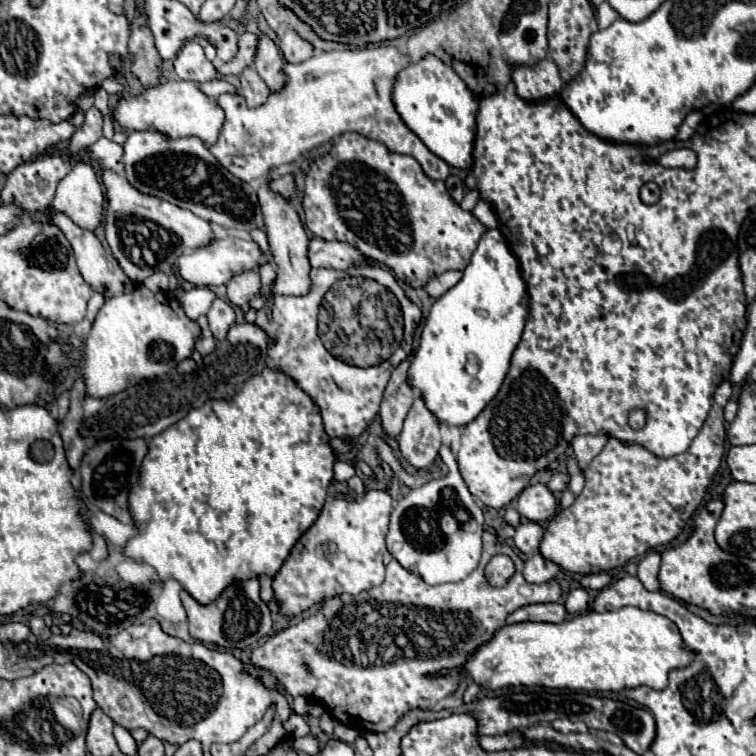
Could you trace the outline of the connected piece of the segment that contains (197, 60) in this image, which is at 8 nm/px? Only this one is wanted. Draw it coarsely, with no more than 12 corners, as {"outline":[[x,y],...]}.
{"outline":[[192,40],[178,50],[174,70],[182,80],[218,76],[202,46]]}

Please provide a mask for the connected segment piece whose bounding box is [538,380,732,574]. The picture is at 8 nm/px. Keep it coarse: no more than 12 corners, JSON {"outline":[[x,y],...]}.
{"outline":[[732,382],[684,454],[610,436],[540,556],[598,574],[680,536],[724,456]]}

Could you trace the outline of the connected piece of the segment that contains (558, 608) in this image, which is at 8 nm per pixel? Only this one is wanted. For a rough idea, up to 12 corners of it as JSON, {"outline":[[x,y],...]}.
{"outline":[[560,602],[522,606],[508,616],[516,622],[562,622]]}

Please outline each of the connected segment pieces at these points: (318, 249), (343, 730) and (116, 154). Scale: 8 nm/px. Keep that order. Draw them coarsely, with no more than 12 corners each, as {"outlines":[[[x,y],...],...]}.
{"outlines":[[[310,240],[312,268],[364,264],[360,252],[344,242]],[[338,724],[336,738],[352,744],[360,735],[356,728]],[[100,138],[88,148],[94,164],[124,172],[120,144]]]}

